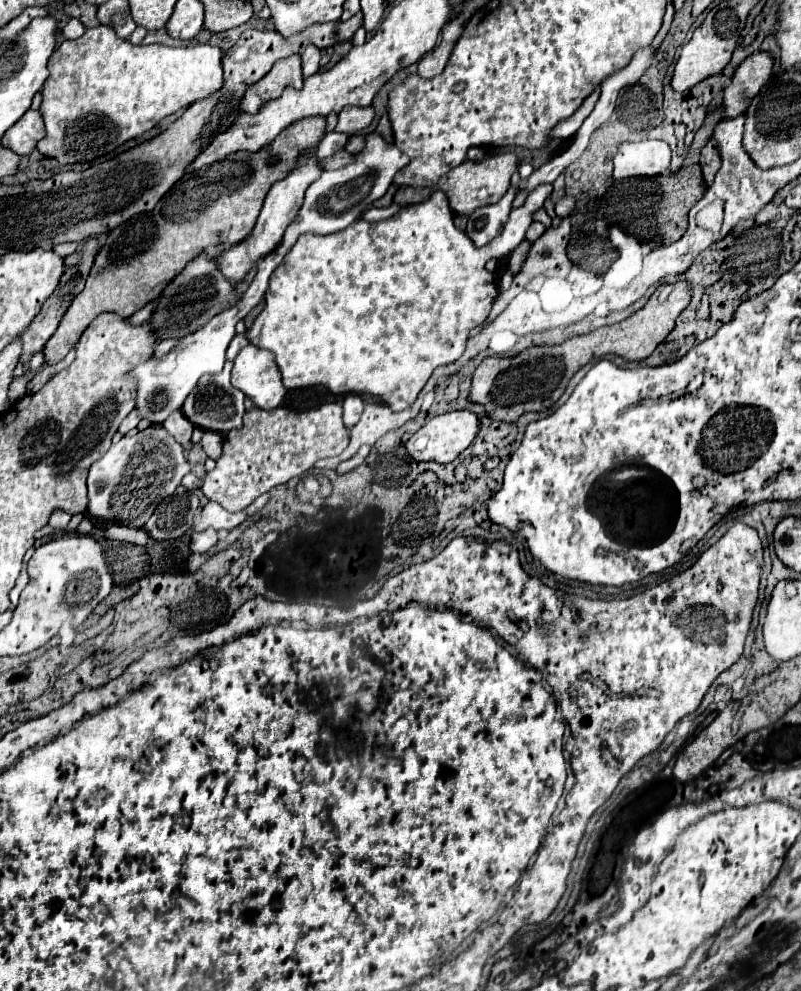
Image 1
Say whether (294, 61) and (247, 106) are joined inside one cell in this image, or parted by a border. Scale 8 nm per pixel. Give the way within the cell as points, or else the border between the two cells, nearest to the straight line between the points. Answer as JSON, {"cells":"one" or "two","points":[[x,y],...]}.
{"cells":"one","points":[[250,96]]}

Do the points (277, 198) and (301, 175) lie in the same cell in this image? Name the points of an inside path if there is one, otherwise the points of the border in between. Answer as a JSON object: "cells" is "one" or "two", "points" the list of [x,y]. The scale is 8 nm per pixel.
{"cells":"one","points":[[290,189]]}

